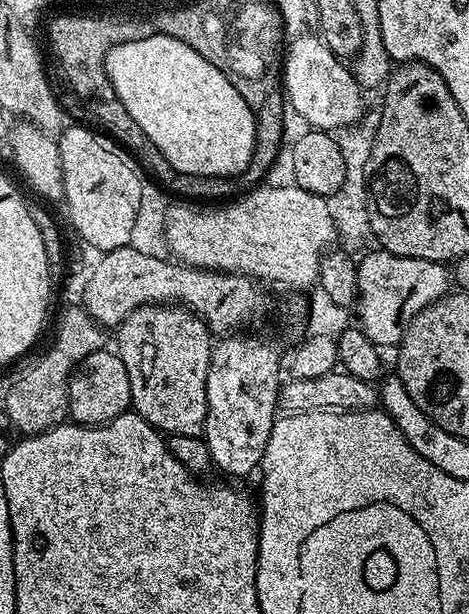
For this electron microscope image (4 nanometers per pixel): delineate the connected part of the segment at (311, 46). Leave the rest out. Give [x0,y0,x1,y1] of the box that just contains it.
[282,32,364,132]

